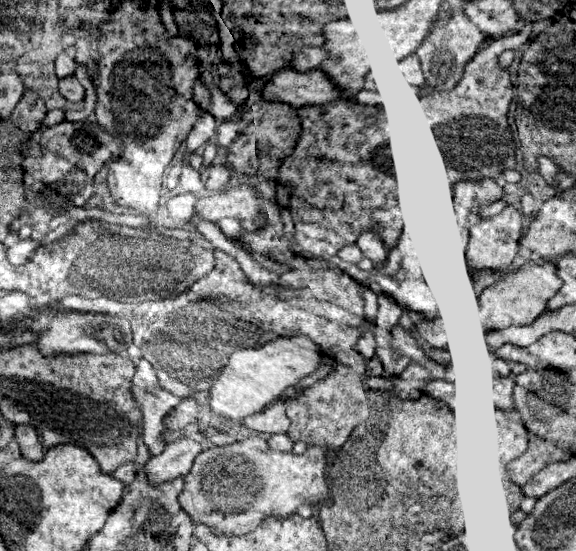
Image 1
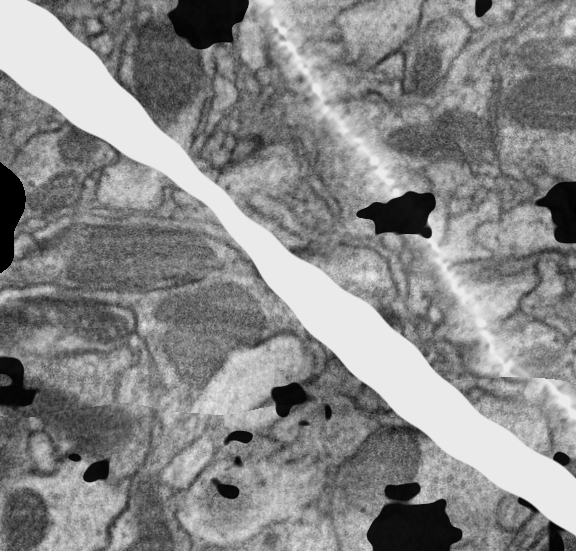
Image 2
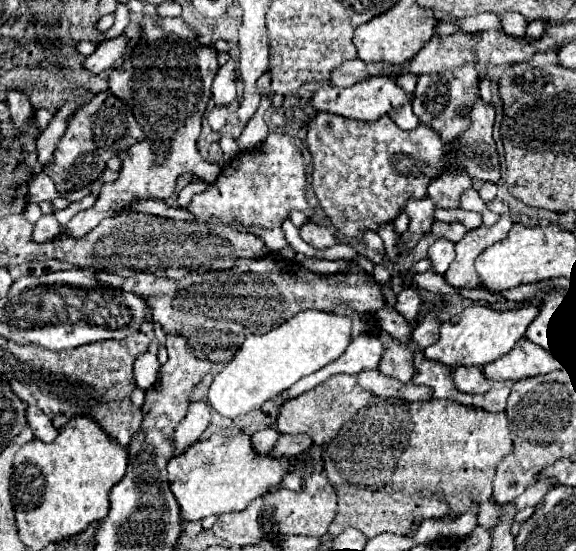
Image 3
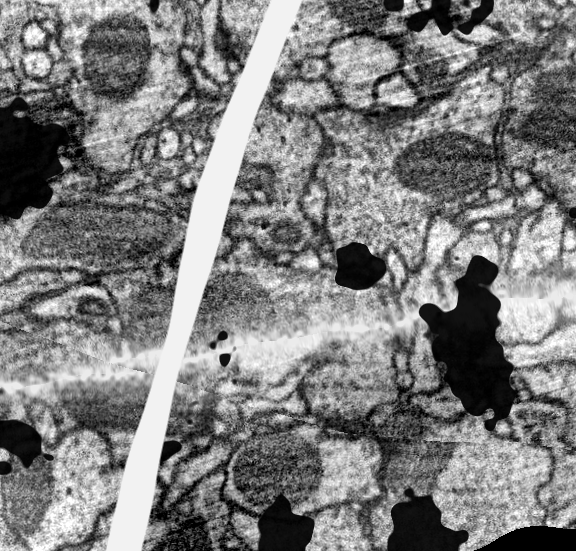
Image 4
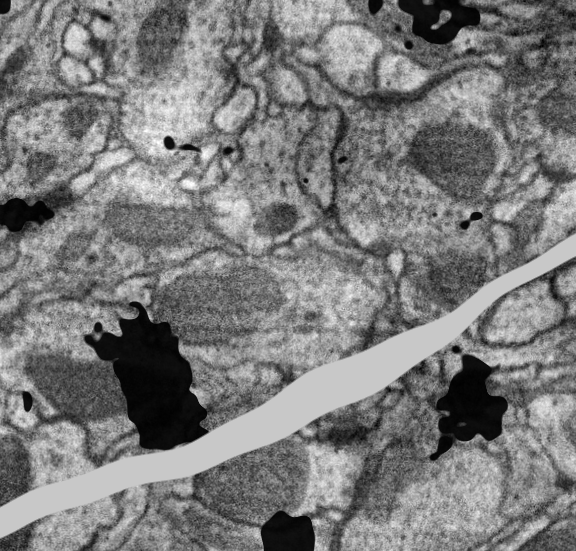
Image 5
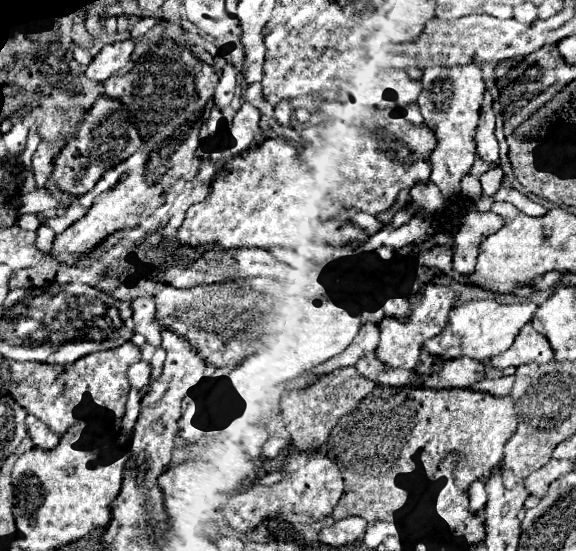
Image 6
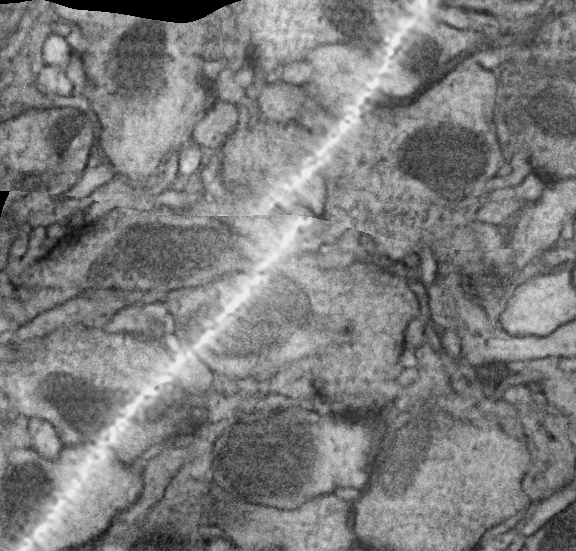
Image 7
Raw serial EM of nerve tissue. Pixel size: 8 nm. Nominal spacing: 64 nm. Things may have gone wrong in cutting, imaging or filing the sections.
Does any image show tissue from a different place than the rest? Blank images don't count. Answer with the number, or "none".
none

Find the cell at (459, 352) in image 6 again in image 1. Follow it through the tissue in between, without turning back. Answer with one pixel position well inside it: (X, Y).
(519, 299)

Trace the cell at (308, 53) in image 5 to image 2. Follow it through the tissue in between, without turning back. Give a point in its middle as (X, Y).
(325, 54)

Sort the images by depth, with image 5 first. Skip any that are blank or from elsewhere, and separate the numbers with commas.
5, 7, 4, 1, 2, 3, 6

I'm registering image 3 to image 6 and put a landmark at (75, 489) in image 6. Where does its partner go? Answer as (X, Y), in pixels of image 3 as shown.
(79, 479)

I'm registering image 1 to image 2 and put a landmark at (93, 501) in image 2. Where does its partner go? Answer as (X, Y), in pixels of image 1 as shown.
(90, 485)

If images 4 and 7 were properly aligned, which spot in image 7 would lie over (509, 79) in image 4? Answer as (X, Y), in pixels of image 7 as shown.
(498, 66)

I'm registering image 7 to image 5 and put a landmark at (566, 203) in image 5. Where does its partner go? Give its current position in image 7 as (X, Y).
(557, 204)

